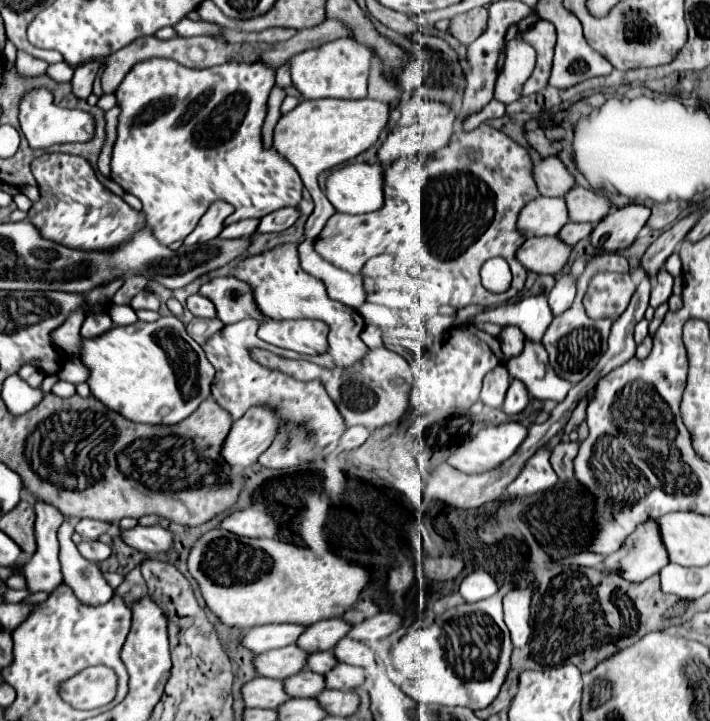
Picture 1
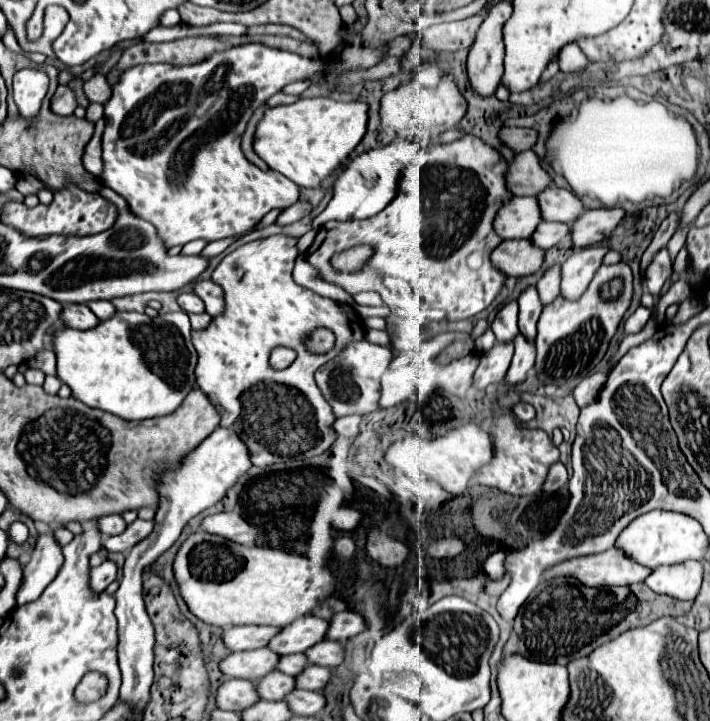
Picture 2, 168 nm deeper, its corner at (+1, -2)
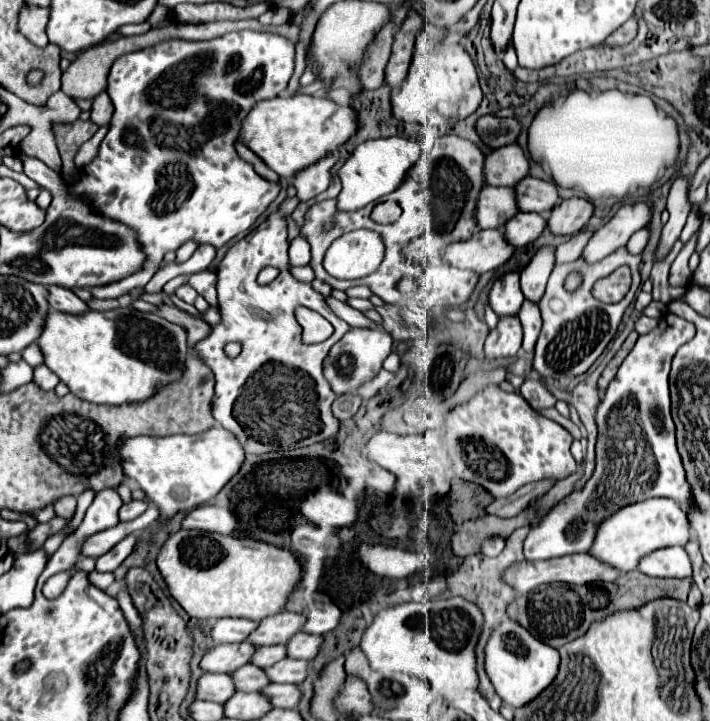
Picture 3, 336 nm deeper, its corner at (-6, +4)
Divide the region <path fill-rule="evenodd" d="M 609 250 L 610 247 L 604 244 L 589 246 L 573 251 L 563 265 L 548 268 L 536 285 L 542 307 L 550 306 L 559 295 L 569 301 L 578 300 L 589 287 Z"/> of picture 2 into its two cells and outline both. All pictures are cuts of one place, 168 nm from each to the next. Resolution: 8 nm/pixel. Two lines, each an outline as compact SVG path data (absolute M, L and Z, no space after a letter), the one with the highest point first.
M602 244L573 251L571 257L560 265L560 296L569 301L578 300L589 287L609 250L610 247Z
M553 265L538 280L536 290L542 307L550 306L560 295L560 265Z

